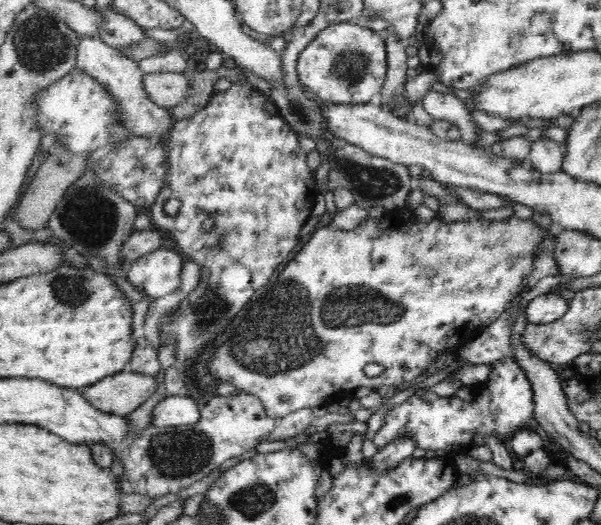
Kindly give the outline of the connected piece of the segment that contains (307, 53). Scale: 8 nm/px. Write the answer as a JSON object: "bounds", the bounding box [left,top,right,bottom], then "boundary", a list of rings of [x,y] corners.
{"bounds":[296,21,387,105],"boundary":[[[357,21],[328,25],[300,52],[296,67],[303,88],[319,102],[326,101],[337,105],[369,103],[375,94],[381,93],[387,77],[387,49],[383,33],[362,27]]]}

